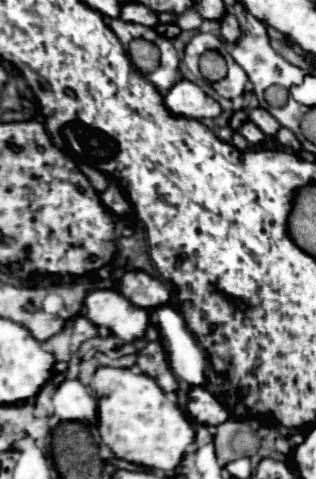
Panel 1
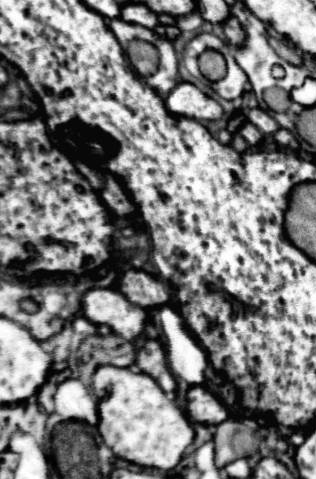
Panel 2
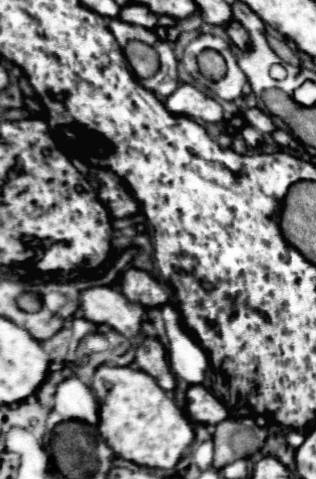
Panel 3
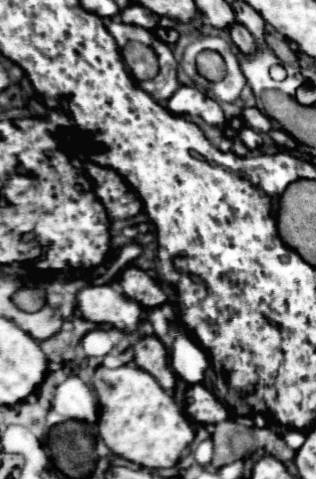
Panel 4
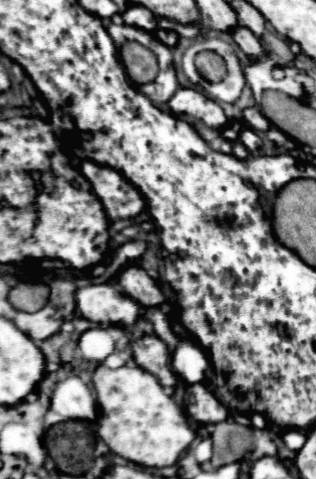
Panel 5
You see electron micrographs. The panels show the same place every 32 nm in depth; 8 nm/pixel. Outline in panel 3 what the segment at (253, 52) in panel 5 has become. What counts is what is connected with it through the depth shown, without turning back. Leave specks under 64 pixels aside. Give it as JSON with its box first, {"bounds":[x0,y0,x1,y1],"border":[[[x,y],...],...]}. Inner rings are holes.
{"bounds":[226,20,248,50],"border":[[[230,20],[228,22],[226,34],[232,40],[232,44],[236,44],[240,50],[246,50],[246,46],[248,46],[248,32],[242,28],[242,24],[238,20]]]}

